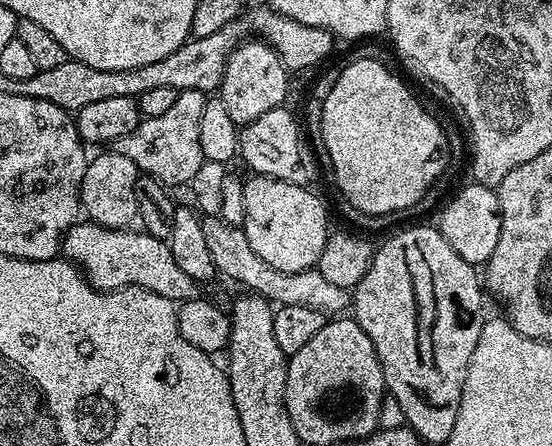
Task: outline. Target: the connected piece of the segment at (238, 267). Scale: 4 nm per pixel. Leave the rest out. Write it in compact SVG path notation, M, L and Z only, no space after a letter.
M209 216L203 221L203 236L207 240L211 260L215 260L218 275L222 279L225 277L238 282L241 288L259 295L260 298L266 298L270 304L276 304L278 307L315 308L326 316L337 316L350 309L350 291L331 284L317 269L283 272L279 268L271 268L271 264L267 264L267 260L263 260L263 256L259 256L259 252L251 248L251 240L247 240L241 226L232 226L220 216Z

